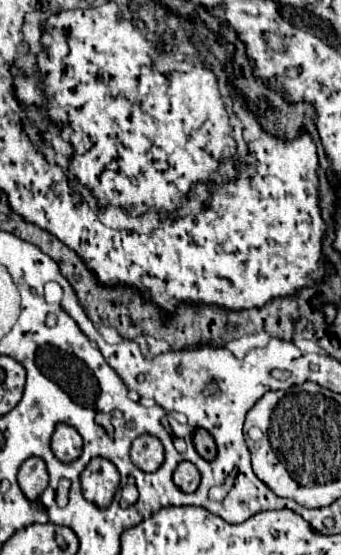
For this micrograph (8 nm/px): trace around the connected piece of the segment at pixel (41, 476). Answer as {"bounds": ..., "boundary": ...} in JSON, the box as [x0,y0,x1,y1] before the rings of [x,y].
{"bounds":[17,456,49,500],"boundary":[[[37,456],[27,458],[21,464],[17,478],[19,478],[19,486],[21,486],[23,494],[29,500],[35,500],[45,490],[47,482],[49,482],[49,474],[47,474],[45,460],[43,458],[37,458]]]}

